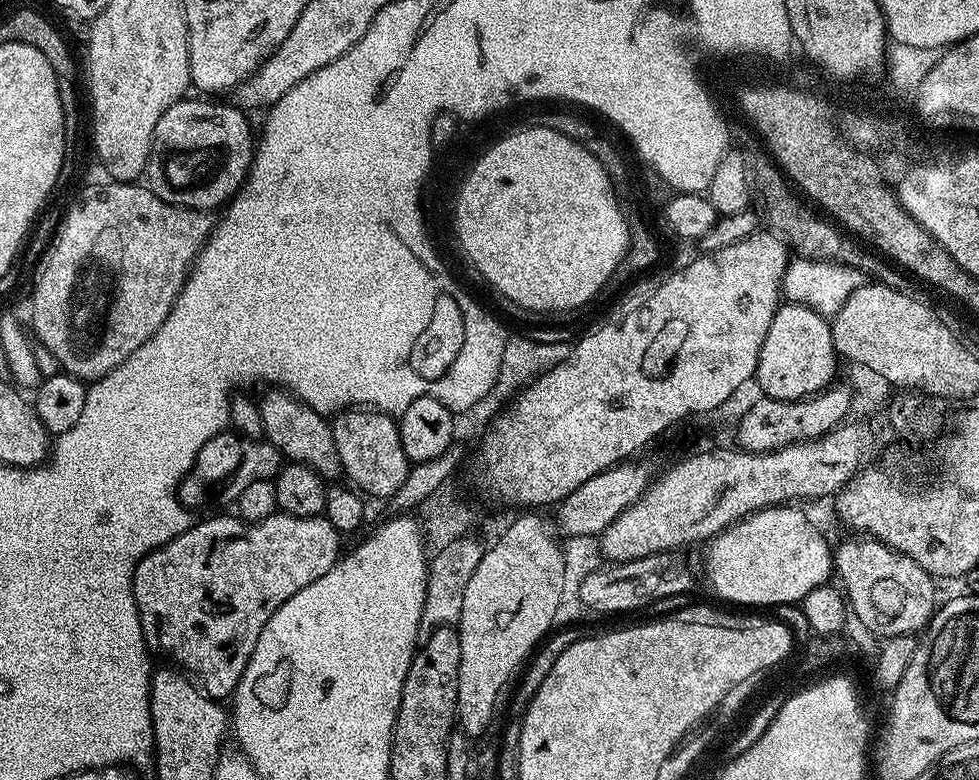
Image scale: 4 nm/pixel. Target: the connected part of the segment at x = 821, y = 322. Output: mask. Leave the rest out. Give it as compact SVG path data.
M784 302L774 314L774 318L770 322L770 330L766 330L766 342L762 342L754 380L755 383L760 383L759 391L765 396L779 400L801 400L807 396L813 396L815 392L823 392L837 379L836 363L838 363L838 357L832 341L831 323L804 304Z

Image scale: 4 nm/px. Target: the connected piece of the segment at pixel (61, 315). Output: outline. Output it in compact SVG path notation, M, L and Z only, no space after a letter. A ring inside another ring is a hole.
M100 182L93 188L88 188L72 205L68 208L68 213L60 220L60 225L56 228L56 233L52 236L52 241L48 244L48 249L40 256L40 261L36 264L36 285L32 288L32 328L36 331L35 339L40 339L39 347L49 352L54 359L60 363L59 367L67 372L69 376L76 376L79 380L91 382L101 380L110 370L114 370L122 362L138 350L138 346L145 344L153 334L160 329L162 322L170 314L172 307L176 305L176 299L180 291L184 289L184 284L188 281L188 274L196 257L200 255L201 248L209 236L212 235L214 227L214 216L211 211L199 208L181 208L178 204L171 204L162 198L158 198L152 193L151 188L140 182Z

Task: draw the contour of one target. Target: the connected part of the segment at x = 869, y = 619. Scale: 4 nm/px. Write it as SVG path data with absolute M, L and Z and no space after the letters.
M852 538L834 548L834 572L842 585L849 609L862 618L877 637L919 633L927 629L937 607L937 581L914 558L894 552L880 540Z

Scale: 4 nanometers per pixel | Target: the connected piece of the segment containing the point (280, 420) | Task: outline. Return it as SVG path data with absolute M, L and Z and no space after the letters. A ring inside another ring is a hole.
M287 390L265 392L268 393L258 400L264 427L263 439L273 444L281 456L289 461L313 468L317 474L324 477L325 481L339 481L344 467L338 458L338 446L334 446L331 423L321 413L315 412L309 404L303 404Z

